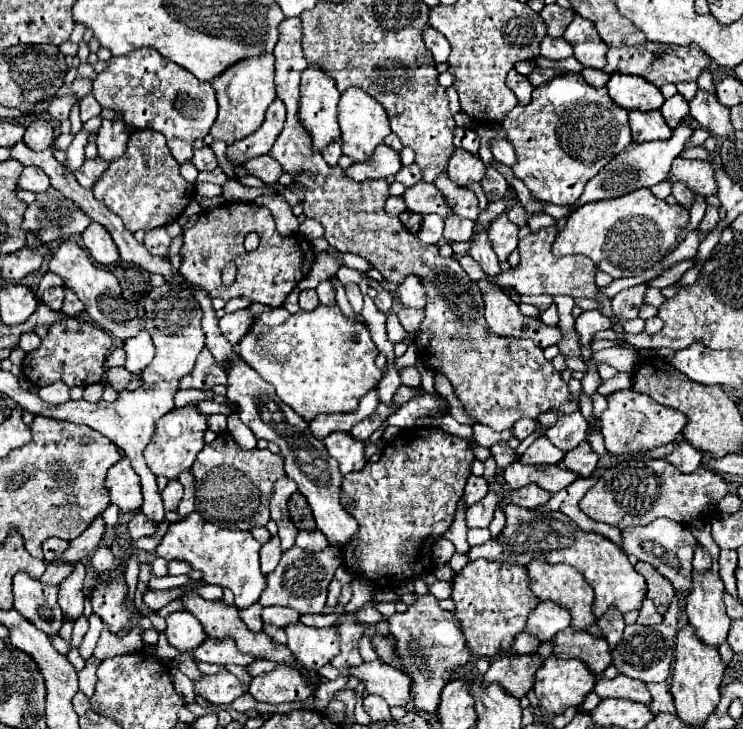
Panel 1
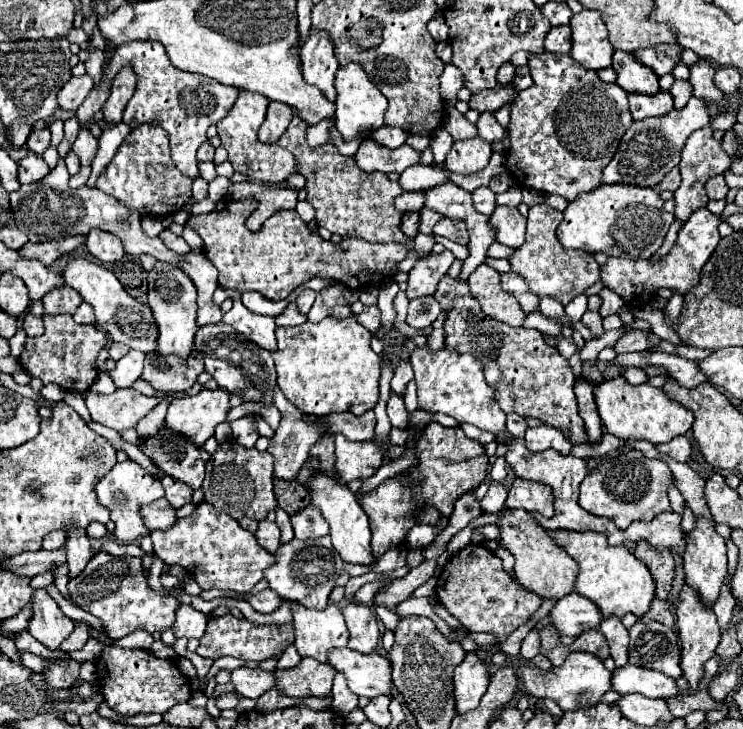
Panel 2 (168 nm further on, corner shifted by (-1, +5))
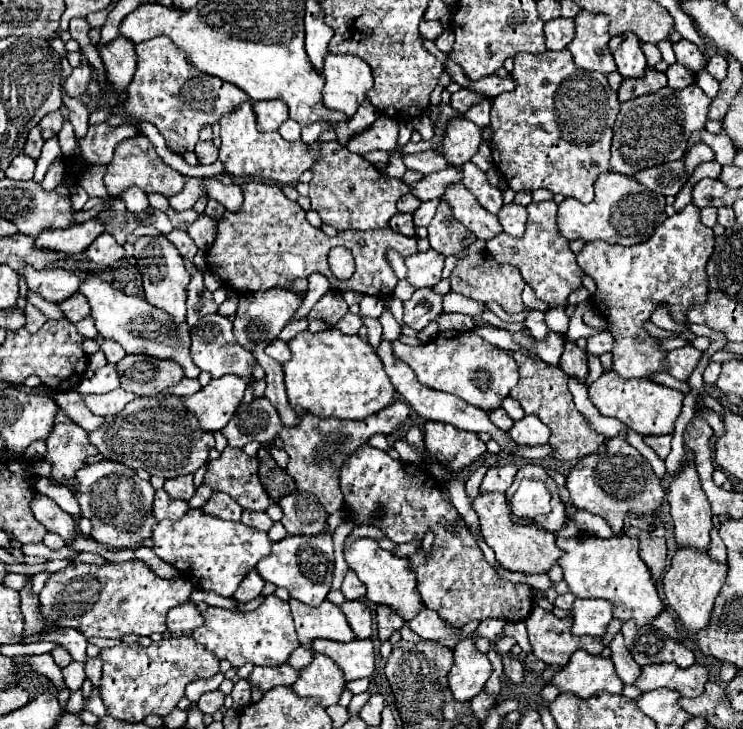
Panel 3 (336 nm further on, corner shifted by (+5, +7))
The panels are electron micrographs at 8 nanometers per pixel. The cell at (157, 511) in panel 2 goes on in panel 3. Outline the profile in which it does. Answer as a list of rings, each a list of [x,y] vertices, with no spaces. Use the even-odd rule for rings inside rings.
[[[157,489],[157,493],[155,493],[155,505],[153,505],[153,515],[155,515],[159,521],[161,521],[161,519],[179,521],[187,511],[189,511],[189,503],[187,503],[187,501],[173,499],[173,497],[169,497],[163,489]]]

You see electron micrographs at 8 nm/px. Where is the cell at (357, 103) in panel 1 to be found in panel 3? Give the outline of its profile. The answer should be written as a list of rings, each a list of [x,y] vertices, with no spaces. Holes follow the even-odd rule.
[[[327,53],[323,63],[323,103],[329,109],[343,111],[349,117],[355,115],[361,101],[371,89],[371,67],[355,55]]]

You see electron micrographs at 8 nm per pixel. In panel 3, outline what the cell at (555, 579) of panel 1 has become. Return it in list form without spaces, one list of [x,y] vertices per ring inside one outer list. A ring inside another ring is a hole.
[[[477,493],[473,499],[473,509],[479,515],[481,531],[487,541],[487,545],[495,551],[497,561],[501,567],[509,571],[519,571],[525,575],[531,573],[547,573],[553,563],[559,561],[561,549],[555,545],[555,535],[549,531],[543,531],[541,527],[535,527],[535,523],[515,523],[511,519],[511,509],[507,507],[507,499],[503,493]]]

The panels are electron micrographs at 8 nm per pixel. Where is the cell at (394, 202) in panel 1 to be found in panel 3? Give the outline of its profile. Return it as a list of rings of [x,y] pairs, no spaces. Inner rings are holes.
[[[407,193],[407,195],[403,195],[403,197],[399,199],[397,209],[399,209],[401,213],[413,213],[413,211],[415,211],[419,205],[421,205],[421,201],[419,201],[415,195]]]

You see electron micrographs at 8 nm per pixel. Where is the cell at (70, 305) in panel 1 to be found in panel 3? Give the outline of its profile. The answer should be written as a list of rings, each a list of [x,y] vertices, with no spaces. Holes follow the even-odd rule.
[[[87,317],[87,319],[81,319],[77,325],[77,331],[83,335],[83,337],[87,337],[87,339],[97,339],[97,331],[95,331],[95,325],[93,325],[93,319],[91,317]]]

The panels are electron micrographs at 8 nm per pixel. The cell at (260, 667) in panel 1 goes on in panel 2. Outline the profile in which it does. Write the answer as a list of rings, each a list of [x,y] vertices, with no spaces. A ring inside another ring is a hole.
[[[289,645],[283,653],[281,653],[281,657],[279,657],[279,663],[277,663],[277,667],[279,669],[289,669],[289,667],[293,667],[293,665],[297,665],[301,661],[301,657],[299,657],[299,653],[297,653],[297,649],[293,647],[293,645]]]

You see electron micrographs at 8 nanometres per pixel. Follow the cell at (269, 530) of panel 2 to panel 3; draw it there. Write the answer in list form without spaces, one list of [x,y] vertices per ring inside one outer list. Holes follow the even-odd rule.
[[[243,511],[241,515],[241,521],[249,527],[255,527],[255,529],[261,529],[261,531],[269,531],[269,527],[273,525],[271,517],[267,513],[259,513],[259,511]]]

